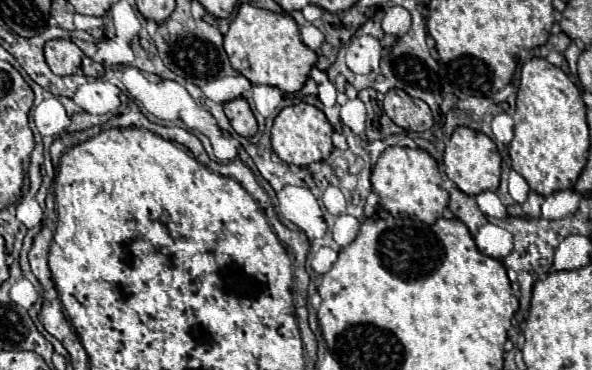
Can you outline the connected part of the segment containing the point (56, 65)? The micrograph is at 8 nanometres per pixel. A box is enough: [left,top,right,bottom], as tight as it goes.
[44,38,82,76]

